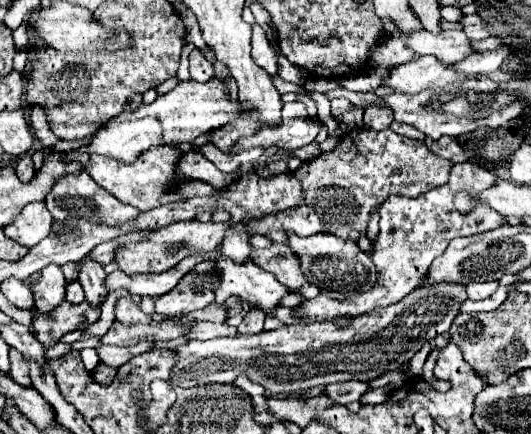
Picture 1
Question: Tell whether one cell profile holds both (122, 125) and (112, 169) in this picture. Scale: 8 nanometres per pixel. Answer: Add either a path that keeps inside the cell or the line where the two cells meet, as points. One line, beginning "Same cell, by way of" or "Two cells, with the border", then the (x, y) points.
Two cells, with the border (77, 151), (78, 153), (102, 154), (130, 164), (141, 155), (141, 152), (148, 150), (150, 147), (161, 147), (163, 144), (172, 145)

